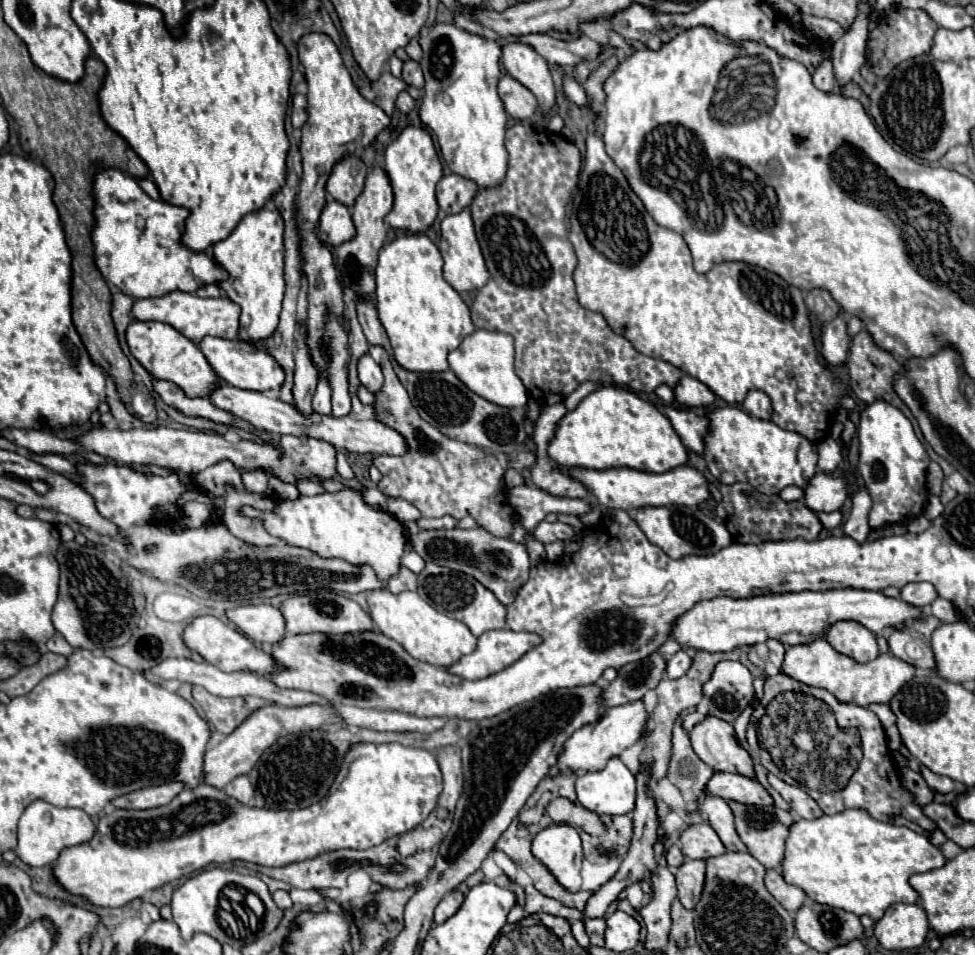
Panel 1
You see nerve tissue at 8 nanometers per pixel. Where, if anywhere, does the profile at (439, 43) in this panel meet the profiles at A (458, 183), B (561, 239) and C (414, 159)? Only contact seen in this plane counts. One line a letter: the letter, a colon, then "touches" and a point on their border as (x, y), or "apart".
A: touches (464, 177)
B: touches (507, 162)
C: touches (430, 131)

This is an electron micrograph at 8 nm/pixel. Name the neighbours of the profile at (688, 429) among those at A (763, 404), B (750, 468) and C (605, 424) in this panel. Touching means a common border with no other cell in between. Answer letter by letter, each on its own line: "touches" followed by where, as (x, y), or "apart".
A: apart
B: touches (705, 431)
C: touches (675, 430)

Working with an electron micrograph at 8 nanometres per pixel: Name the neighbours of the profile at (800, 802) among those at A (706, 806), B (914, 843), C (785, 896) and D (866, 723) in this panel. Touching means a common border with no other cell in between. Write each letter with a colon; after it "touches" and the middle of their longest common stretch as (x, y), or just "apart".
A: apart
B: touches (808, 818)
C: apart
D: touches (817, 803)

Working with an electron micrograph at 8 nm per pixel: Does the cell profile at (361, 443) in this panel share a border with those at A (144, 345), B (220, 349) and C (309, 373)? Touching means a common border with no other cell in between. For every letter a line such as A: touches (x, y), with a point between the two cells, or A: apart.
A: touches (214, 390)
B: touches (241, 387)
C: touches (301, 411)

